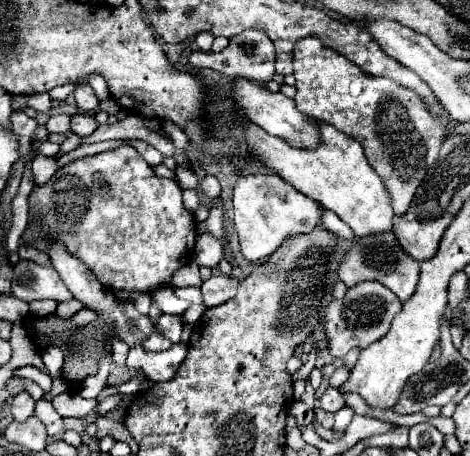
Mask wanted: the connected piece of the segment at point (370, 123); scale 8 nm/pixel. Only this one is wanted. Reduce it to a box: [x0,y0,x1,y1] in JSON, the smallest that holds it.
[294,38,444,214]

